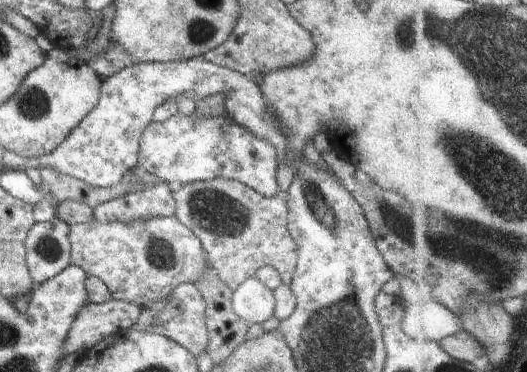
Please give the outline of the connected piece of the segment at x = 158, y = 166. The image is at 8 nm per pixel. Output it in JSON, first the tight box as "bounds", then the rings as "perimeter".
{"bounds":[136,113,277,197],"perimeter":[[[179,113],[165,121],[151,122],[141,134],[136,167],[157,176],[170,186],[226,177],[239,180],[265,197],[277,195],[276,151],[256,138],[229,115],[195,122]]]}

